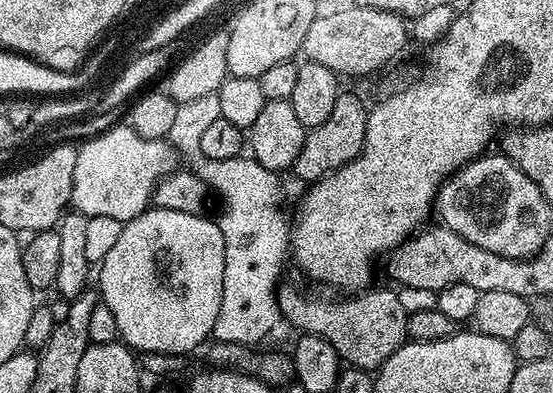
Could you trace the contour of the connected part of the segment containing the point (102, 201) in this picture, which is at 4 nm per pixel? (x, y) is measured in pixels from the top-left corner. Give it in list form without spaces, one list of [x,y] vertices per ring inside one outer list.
[[[116,124],[77,146],[75,174],[69,201],[76,213],[86,218],[112,216],[126,223],[137,218],[153,201],[157,181],[179,166],[179,155],[165,140],[147,140],[128,124]]]

